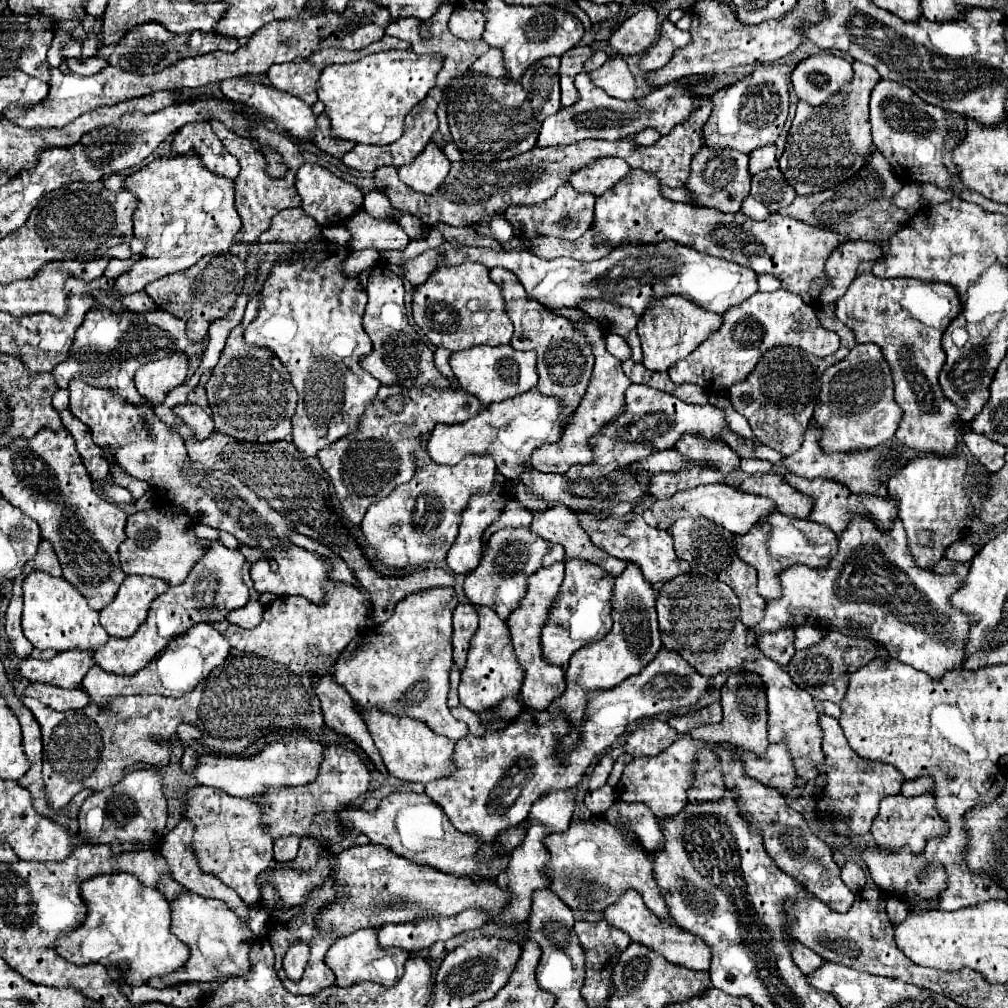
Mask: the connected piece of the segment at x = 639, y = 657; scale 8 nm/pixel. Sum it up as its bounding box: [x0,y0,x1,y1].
[550,561,662,747]

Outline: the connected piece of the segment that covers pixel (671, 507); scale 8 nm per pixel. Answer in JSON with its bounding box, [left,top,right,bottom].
[644,483,776,535]

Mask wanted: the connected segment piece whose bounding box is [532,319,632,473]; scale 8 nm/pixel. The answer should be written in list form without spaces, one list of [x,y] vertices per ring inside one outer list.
[[[586,319],[586,321],[574,321],[574,325],[586,335],[586,341],[592,347],[592,355],[594,355],[596,363],[594,363],[594,371],[592,371],[586,395],[582,397],[578,409],[570,417],[570,423],[564,429],[564,435],[560,437],[560,441],[552,443],[552,445],[542,445],[532,453],[532,467],[542,473],[566,473],[576,463],[590,463],[592,451],[588,447],[588,439],[592,435],[596,435],[596,431],[600,431],[600,427],[604,427],[608,421],[612,421],[616,415],[620,415],[620,411],[624,411],[624,391],[632,385],[630,379],[624,375],[620,361],[606,351],[606,347],[604,347],[606,337],[602,333],[600,323],[596,319]]]

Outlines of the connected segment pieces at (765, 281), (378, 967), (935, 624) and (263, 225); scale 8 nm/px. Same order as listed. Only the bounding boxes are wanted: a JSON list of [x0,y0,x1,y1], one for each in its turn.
[[758,275,780,291],[324,929,410,987],[750,515,978,679],[212,121,304,245]]

